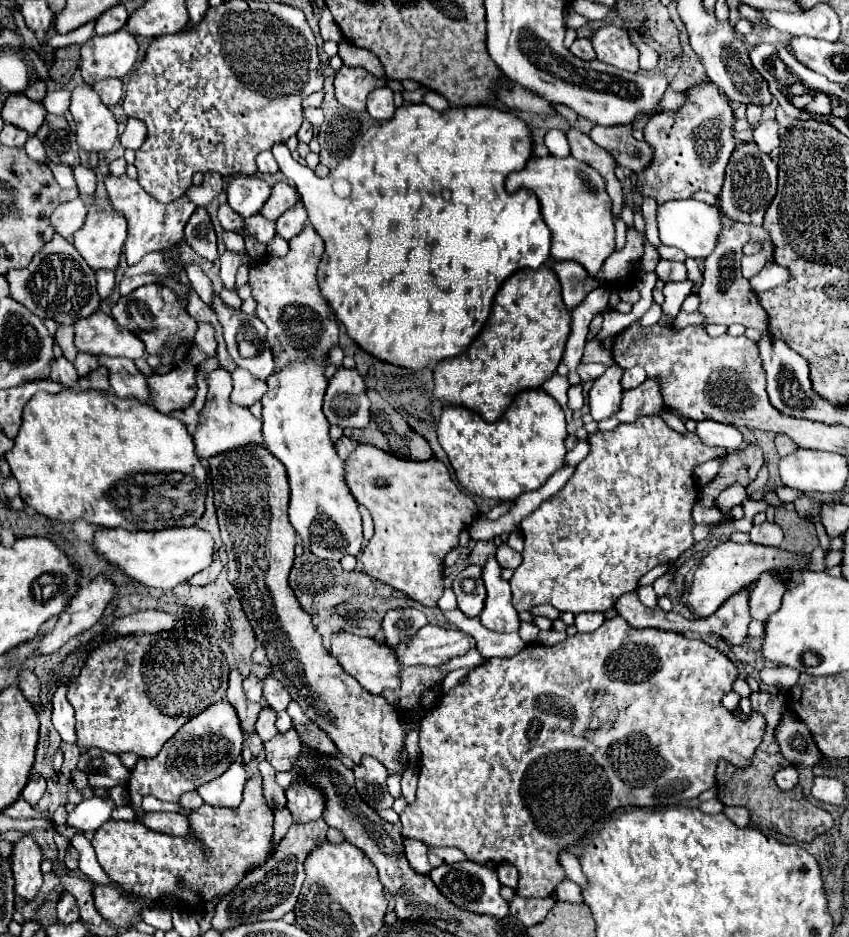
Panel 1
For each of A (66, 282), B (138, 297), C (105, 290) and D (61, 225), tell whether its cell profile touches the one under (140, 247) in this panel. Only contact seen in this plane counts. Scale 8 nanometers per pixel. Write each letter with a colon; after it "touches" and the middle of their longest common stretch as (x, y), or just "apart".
A: apart
B: apart
C: apart
D: apart

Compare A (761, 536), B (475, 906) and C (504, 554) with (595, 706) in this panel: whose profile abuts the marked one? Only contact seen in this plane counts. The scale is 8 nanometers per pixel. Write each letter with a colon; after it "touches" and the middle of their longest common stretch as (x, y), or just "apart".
A: apart
B: touches (476, 861)
C: apart

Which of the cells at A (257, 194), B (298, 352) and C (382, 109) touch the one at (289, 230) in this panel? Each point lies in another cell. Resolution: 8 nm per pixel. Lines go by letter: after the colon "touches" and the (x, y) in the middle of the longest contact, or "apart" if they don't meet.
A: apart
B: touches (299, 233)
C: apart

